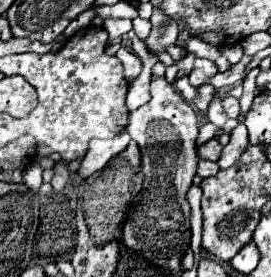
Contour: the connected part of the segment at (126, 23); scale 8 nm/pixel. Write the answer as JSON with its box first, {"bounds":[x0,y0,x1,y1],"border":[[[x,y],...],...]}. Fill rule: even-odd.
{"bounds":[103,20,132,46],"border":[[[105,20],[103,26],[108,34],[106,46],[109,46],[112,40],[119,38],[119,36],[125,36],[132,29],[132,20]]]}

